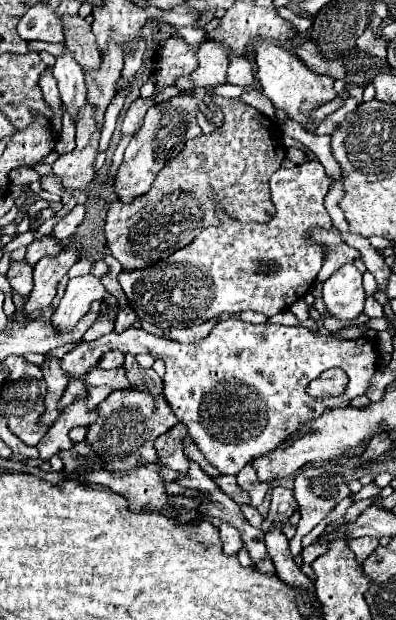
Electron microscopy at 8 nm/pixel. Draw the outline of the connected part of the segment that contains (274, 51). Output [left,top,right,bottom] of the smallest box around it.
[255,41,337,133]

